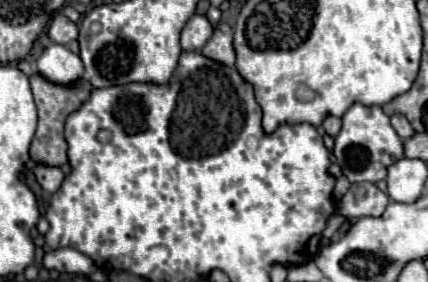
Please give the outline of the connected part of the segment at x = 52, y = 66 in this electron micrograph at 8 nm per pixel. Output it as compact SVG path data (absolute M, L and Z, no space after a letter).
M52 43L44 49L44 53L38 59L38 75L52 81L54 85L72 85L84 75L82 59L72 53L68 47Z

